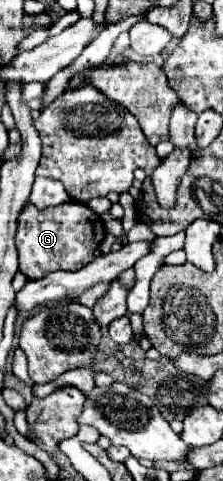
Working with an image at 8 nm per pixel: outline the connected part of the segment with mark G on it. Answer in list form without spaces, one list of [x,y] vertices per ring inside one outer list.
[[[66,202],[62,206],[38,210],[34,204],[26,204],[18,218],[16,246],[20,254],[20,272],[38,280],[54,270],[80,270],[94,260],[98,244],[104,240],[104,224],[96,212],[78,202]]]

